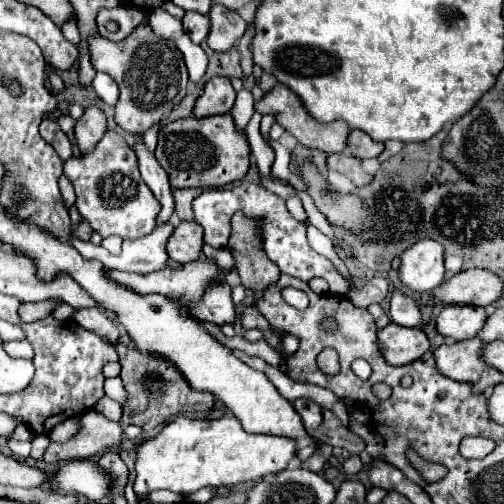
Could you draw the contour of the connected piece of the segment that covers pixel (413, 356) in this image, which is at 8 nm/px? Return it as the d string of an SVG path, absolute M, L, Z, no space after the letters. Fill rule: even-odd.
M388 324L386 328L378 330L378 344L384 358L392 366L410 364L422 358L430 348L422 328L404 328L398 324Z

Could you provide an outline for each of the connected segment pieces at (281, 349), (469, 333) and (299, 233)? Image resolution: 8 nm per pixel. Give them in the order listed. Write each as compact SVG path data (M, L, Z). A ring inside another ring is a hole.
M286 335L283 337L282 344L276 349L276 351L285 358L298 350L299 343L300 341L297 337L293 335Z
M450 304L446 306L440 316L438 316L438 332L454 338L454 340L468 340L482 330L488 314L486 308L482 306L460 306L460 304Z
M240 184L232 190L208 190L202 192L196 200L194 200L194 220L204 228L204 242L210 244L212 248L226 248L228 246L228 238L230 238L230 218L234 212L242 210L246 216L256 216L262 222L262 240L264 240L264 252L268 254L268 258L272 262L278 264L280 272L288 274L288 276L296 276L304 282L308 282L310 278L324 278L330 284L330 294L338 294L338 296L346 296L346 292L350 290L350 282L348 278L344 278L342 274L338 274L338 270L334 268L334 264L320 256L318 252L314 252L308 246L306 240L306 224L298 222L284 206L284 200L272 192L268 192L266 188L262 188L260 184Z

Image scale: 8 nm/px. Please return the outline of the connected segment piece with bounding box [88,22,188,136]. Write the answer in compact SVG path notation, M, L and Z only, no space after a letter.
M148 22L136 26L132 34L120 42L108 40L102 34L92 34L88 36L88 50L92 66L116 80L120 88L116 124L134 136L160 122L164 112L170 112L186 96L188 70L182 52L174 42L154 34Z

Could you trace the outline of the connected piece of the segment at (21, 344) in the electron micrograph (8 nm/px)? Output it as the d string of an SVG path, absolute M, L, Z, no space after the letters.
M12 340L12 342L6 342L4 344L4 350L14 356L14 358L32 358L34 356L34 350L30 346L28 340Z

